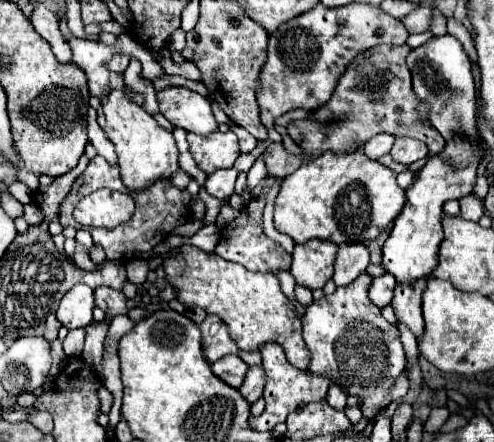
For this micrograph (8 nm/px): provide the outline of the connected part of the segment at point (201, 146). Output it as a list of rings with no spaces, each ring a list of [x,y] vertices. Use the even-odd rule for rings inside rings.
[[[215,131],[213,135],[207,137],[187,133],[187,141],[197,167],[207,175],[217,169],[233,167],[235,159],[239,157],[239,143],[233,131],[227,133]]]

